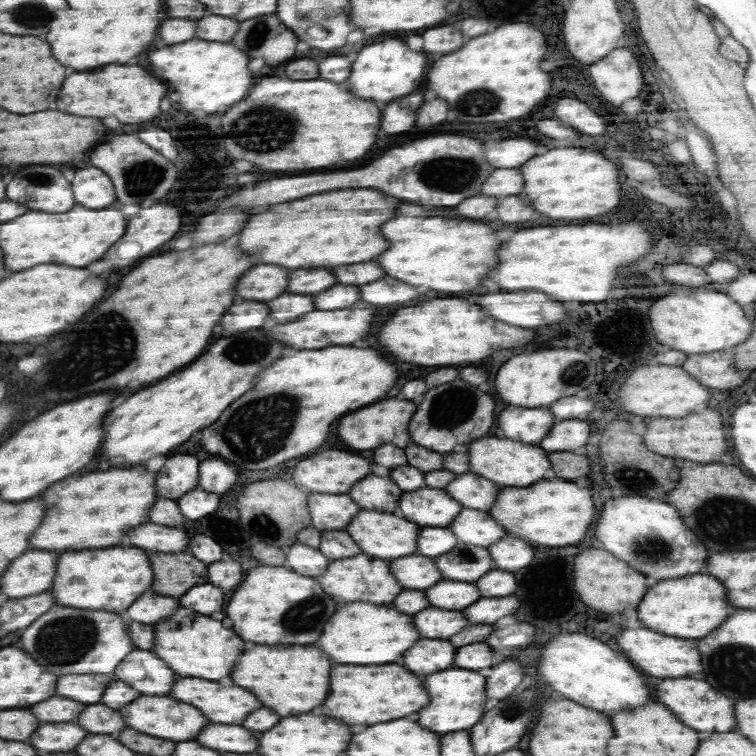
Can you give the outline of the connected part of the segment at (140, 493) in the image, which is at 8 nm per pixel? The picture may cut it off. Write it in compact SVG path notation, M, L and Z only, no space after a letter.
M132 466L70 476L68 480L60 480L60 484L52 484L52 488L40 496L40 500L48 504L48 520L44 520L44 528L36 532L32 548L70 552L116 546L128 531L150 521L148 510L152 510L154 502L159 502L159 490L154 478L157 480L154 472L148 472L142 466Z

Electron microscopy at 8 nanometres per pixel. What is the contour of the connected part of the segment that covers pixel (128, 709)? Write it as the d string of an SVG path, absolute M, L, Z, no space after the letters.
M140 696L128 706L120 708L118 712L124 712L124 716L128 716L130 728L136 728L138 732L144 732L150 736L160 736L164 740L174 740L174 742L192 740L208 722L194 706L172 700L168 696Z

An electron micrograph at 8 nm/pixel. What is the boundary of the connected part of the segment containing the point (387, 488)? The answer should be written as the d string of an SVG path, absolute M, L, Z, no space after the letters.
M368 476L368 480L360 480L350 496L356 496L360 500L363 510L378 510L378 512L394 512L398 510L400 502L398 498L403 498L402 490L390 480L390 478L380 478L380 476Z

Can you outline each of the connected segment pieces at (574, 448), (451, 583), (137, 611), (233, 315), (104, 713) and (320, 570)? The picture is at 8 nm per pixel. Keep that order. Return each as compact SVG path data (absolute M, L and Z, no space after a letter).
M561 420L550 428L548 436L538 443L547 453L550 452L578 452L587 443L590 428L582 420Z
M440 580L426 590L426 598L436 608L464 610L480 598L478 590L481 589L472 581Z
M148 590L128 607L125 616L134 622L152 624L160 618L166 618L172 614L172 610L178 608L176 597L162 596L160 593Z
M240 302L236 304L236 308L232 308L232 312L228 312L228 316L224 316L224 320L220 320L220 326L228 332L244 332L244 330L252 330L252 328L262 328L268 316L268 308L262 302Z
M92 704L84 708L84 716L80 716L80 720L76 722L78 726L84 726L84 730L92 734L114 734L126 728L122 716L104 704Z
M296 542L293 545L283 547L283 550L284 554L286 554L286 567L289 569L313 579L327 574L331 560L329 560L329 557L324 556L324 553L320 552L319 549Z

